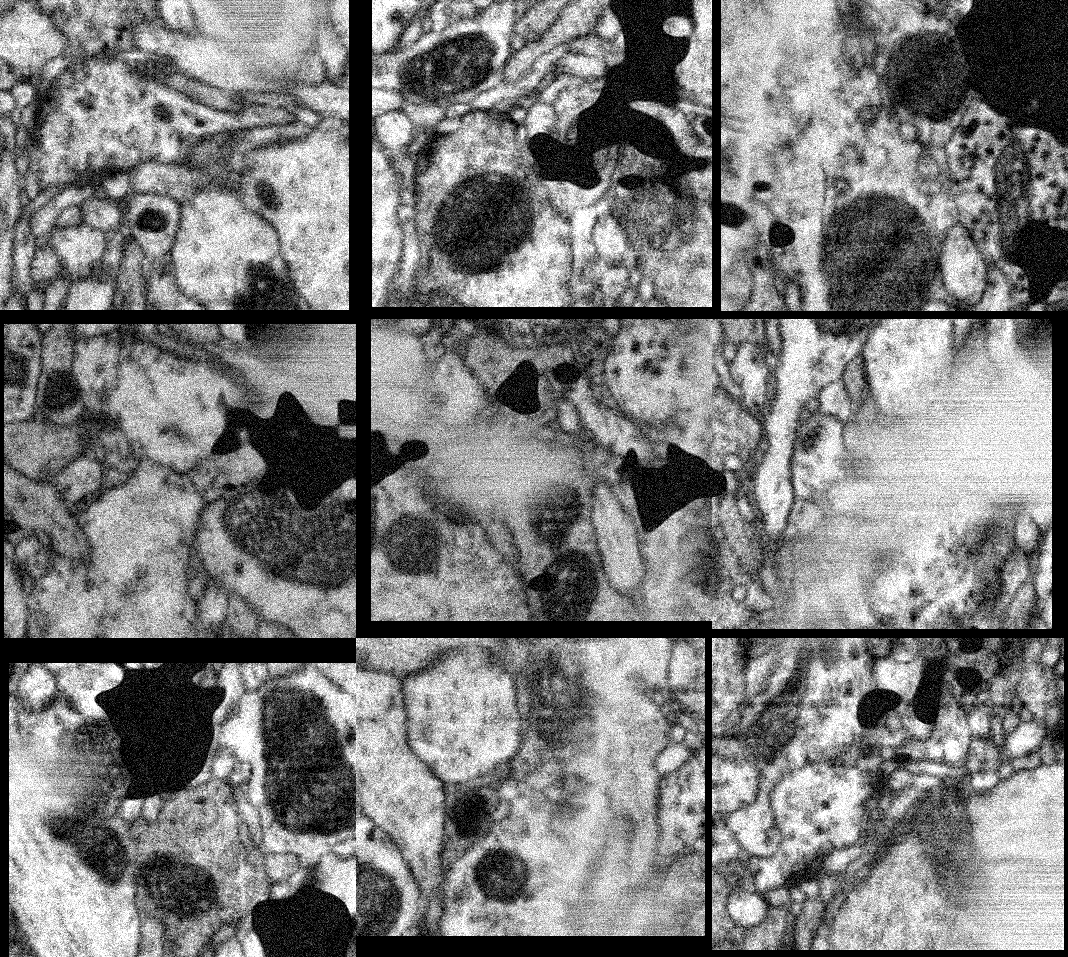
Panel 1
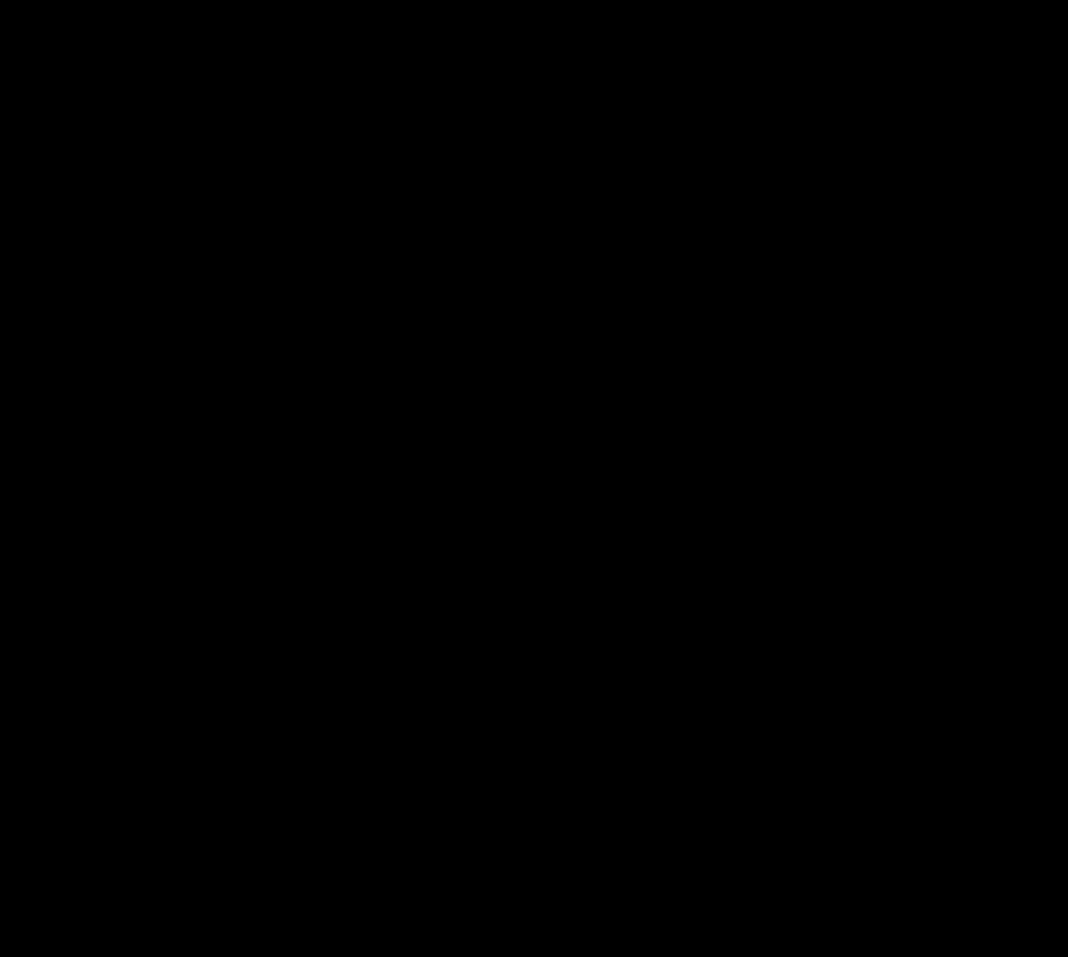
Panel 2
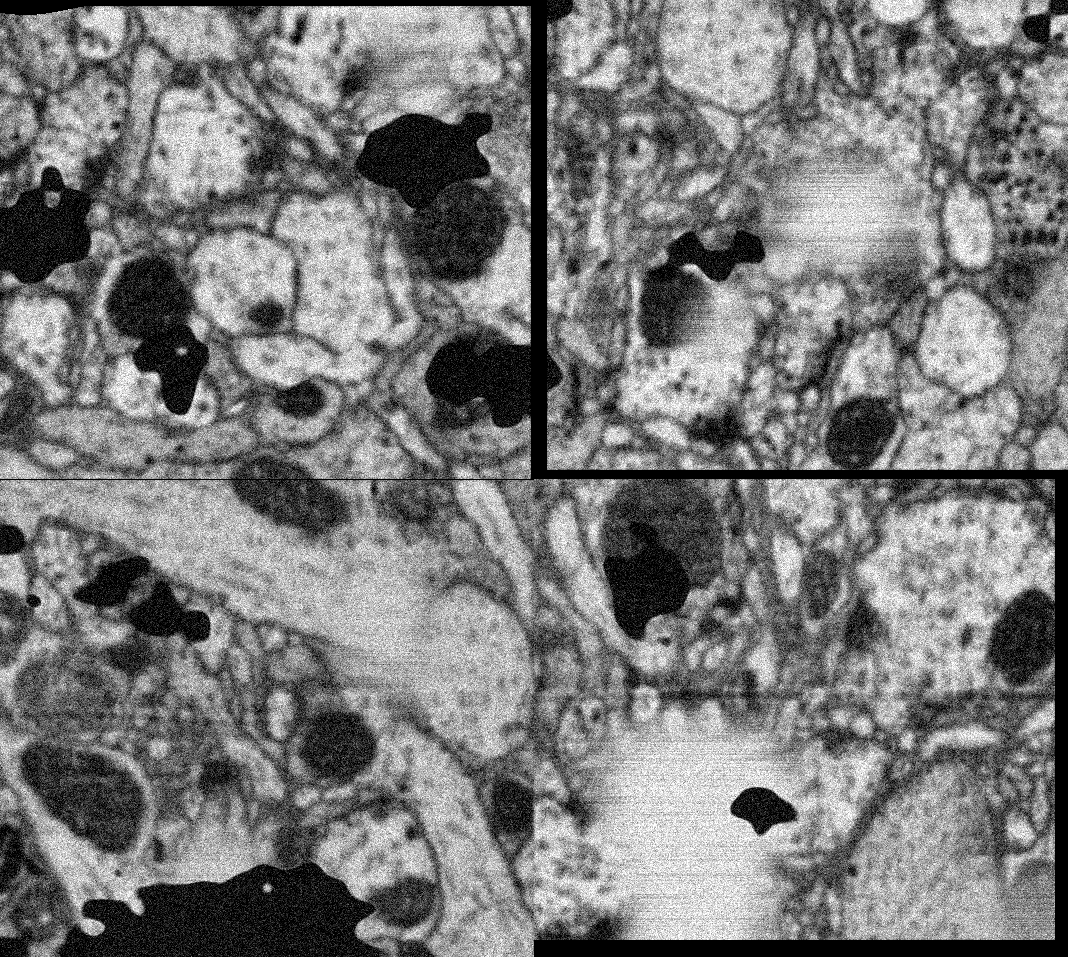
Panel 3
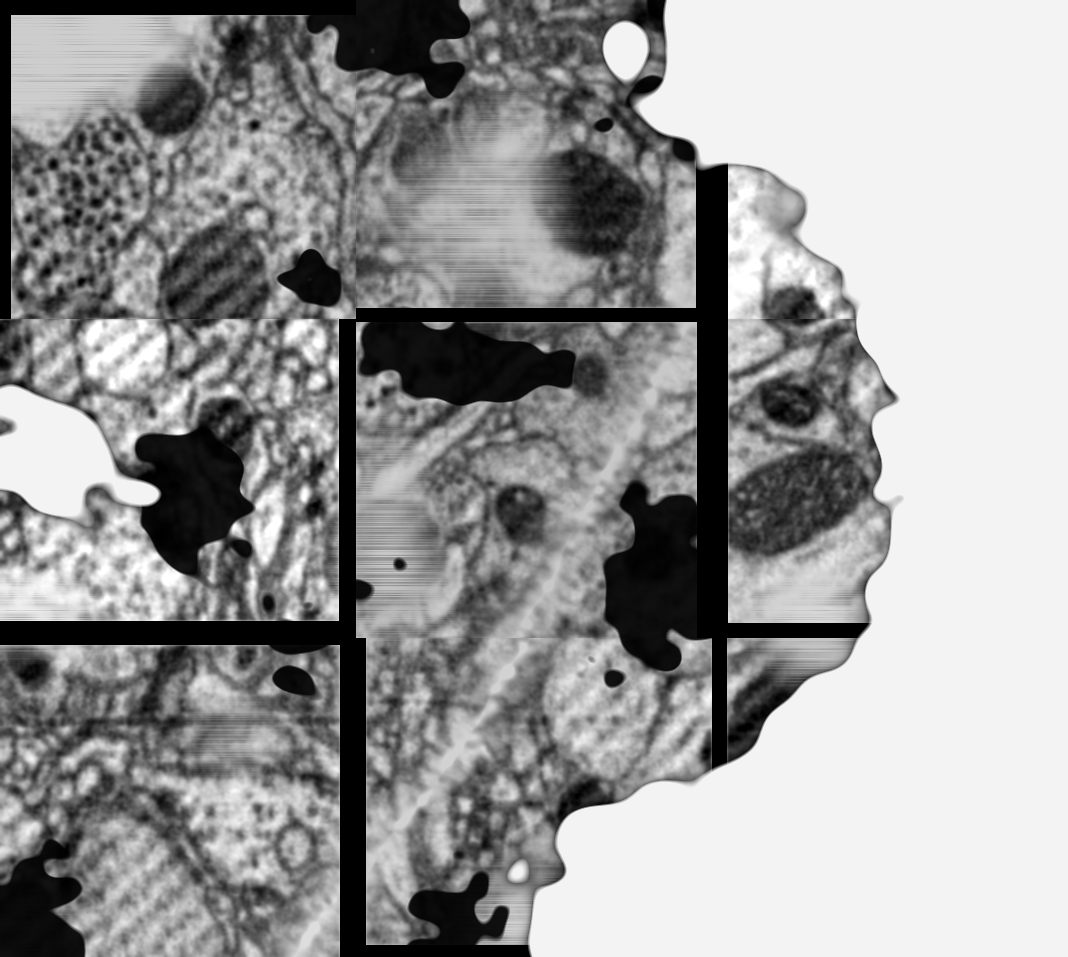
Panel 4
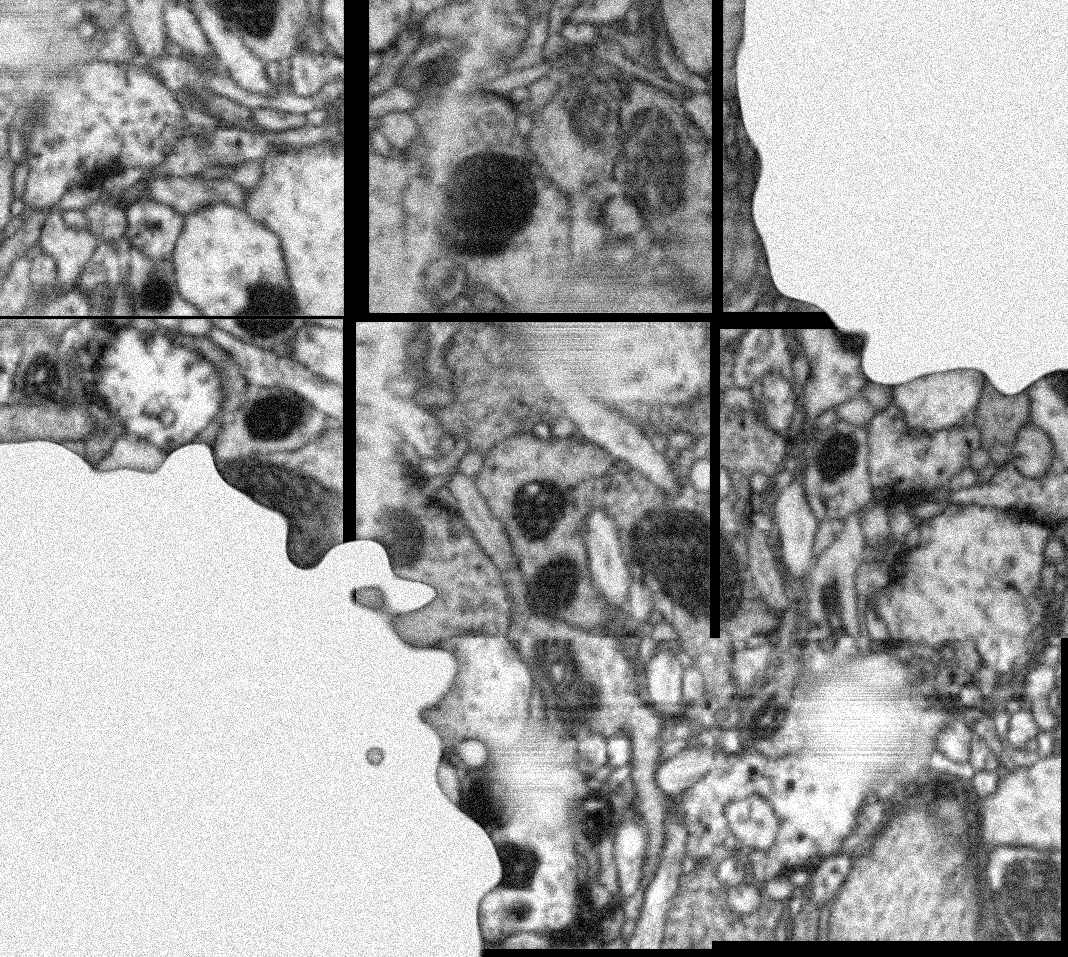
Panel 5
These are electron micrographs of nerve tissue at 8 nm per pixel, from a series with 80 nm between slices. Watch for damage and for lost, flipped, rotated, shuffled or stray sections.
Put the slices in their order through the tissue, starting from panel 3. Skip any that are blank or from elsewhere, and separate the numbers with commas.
3, 4, 5, 1

